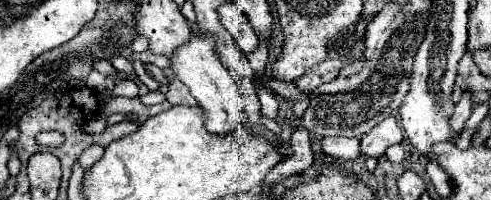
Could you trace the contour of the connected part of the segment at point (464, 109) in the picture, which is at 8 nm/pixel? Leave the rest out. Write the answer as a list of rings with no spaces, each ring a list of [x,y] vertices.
[[[464,89],[460,101],[458,101],[456,109],[454,109],[454,115],[452,115],[452,119],[450,119],[450,127],[452,127],[454,131],[462,131],[462,127],[464,127],[464,123],[470,119],[470,115],[472,115],[472,91]]]

